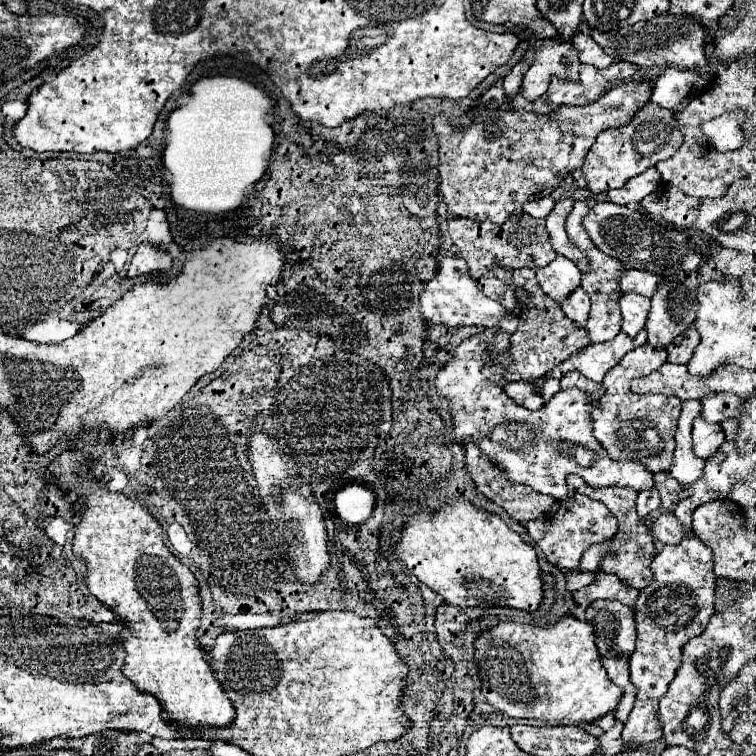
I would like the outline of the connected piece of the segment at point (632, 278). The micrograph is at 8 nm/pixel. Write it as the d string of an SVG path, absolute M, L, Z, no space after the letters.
M627 270L623 276L621 276L621 290L623 292L635 292L635 294L641 294L641 296L647 296L651 298L659 286L661 278L657 274L651 274L651 272L641 272L641 270Z

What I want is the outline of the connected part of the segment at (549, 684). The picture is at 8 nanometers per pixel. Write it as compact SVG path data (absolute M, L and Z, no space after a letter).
M565 616L555 626L543 628L499 622L495 628L481 632L475 642L471 632L463 632L461 640L461 656L467 660L473 654L479 666L483 696L511 718L595 722L617 708L621 700L623 690L607 678L589 622L573 616Z

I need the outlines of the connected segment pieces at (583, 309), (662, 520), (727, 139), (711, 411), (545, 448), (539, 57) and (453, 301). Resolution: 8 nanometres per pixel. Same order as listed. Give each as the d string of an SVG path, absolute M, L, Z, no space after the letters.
M577 288L565 302L561 302L561 310L567 318L571 318L575 324L585 326L587 314L589 314L589 296L583 288Z
M661 512L651 524L651 532L653 532L653 538L661 544L677 544L681 542L683 536L687 538L695 536L693 530L681 526L681 522L671 512Z
M723 114L711 122L705 122L701 128L719 152L737 150L737 124L731 124L731 114Z
M709 394L701 400L703 404L703 412L701 416L707 422L725 422L729 418L737 418L737 410L741 410L741 406L745 406L747 400L741 400L733 394Z
M473 336L473 338L465 340L461 346L455 348L455 358L449 360L439 370L437 380L435 380L439 394L451 402L451 414L453 414L453 422L455 422L453 440L457 444L475 442L489 456L489 460L493 464L501 466L509 474L509 480L527 484L541 494L555 496L557 500L565 500L565 476L569 476L569 474L579 474L591 488L631 486L637 492L641 492L641 490L649 490L653 486L653 474L641 462L611 460L607 450L593 436L591 410L595 410L597 400L591 400L589 394L585 394L579 388L569 388L569 390L559 390L559 394L555 394L541 410L537 410L537 412L525 410L523 406L517 406L517 402L513 402L505 394L505 390L503 390L505 374L501 374L501 364L499 362L491 364L491 366L485 364L487 346L489 346L489 342L485 342L483 336Z
M537 40L535 44L535 62L527 70L521 86L525 100L533 102L537 96L545 94L551 76L579 82L579 58L571 42L561 40Z
M443 258L437 270L437 276L429 280L421 292L421 312L427 322L435 320L441 322L447 328L461 328L469 324L479 324L485 328L499 326L505 320L505 332L513 334L517 330L519 318L509 318L509 310L503 308L499 302L487 298L475 284L475 280L469 276L465 260L463 258Z

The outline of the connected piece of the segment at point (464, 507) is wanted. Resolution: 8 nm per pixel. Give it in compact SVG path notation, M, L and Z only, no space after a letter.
M455 502L431 516L429 510L411 516L397 552L405 566L447 604L461 608L505 606L525 612L535 612L541 606L543 580L535 548L499 516L483 512L471 502Z

